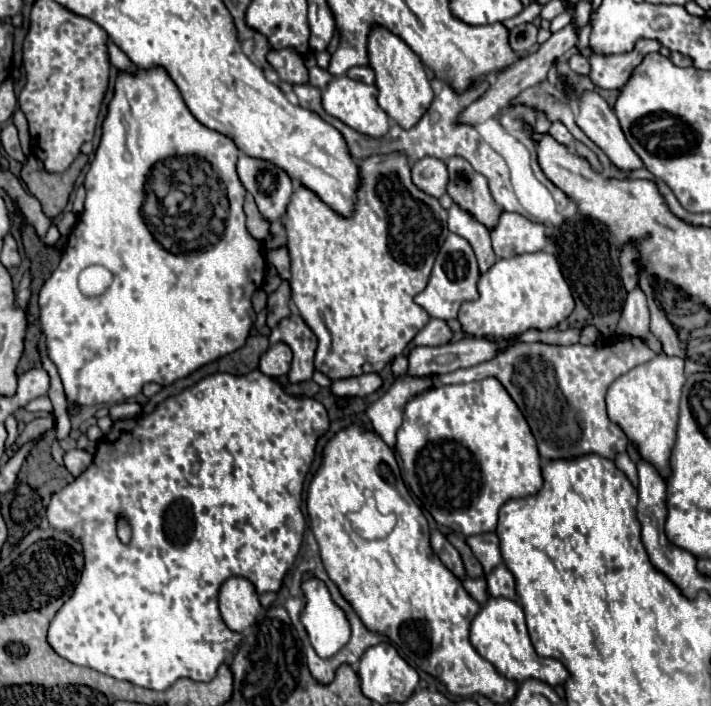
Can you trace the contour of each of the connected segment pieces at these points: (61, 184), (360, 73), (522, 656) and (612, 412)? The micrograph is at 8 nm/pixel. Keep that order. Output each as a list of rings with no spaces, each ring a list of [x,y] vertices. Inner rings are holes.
[[[82,153],[74,165],[64,173],[48,173],[42,163],[30,155],[30,159],[22,167],[22,181],[28,185],[30,193],[40,201],[42,211],[54,219],[58,217],[64,207],[68,205],[68,195],[72,193],[74,181],[82,167],[86,165],[88,157]],[[80,161],[80,163],[78,163]]]
[[[352,67],[348,69],[346,73],[350,79],[358,79],[358,81],[364,81],[364,83],[374,83],[374,71],[370,67]]]
[[[490,597],[488,603],[482,607],[482,611],[474,617],[472,629],[470,629],[470,643],[486,661],[490,661],[496,667],[500,675],[518,683],[526,679],[538,679],[556,687],[556,685],[564,685],[566,675],[570,675],[558,659],[546,659],[534,651],[520,603],[504,599],[504,597],[498,597],[498,599]]]
[[[660,355],[654,357],[652,361],[638,365],[634,369],[630,369],[626,375],[620,375],[608,389],[606,395],[606,405],[608,405],[608,417],[612,423],[616,423],[628,437],[628,441],[636,447],[638,455],[650,463],[660,477],[666,481],[666,463],[670,463],[670,451],[674,449],[676,441],[676,432],[679,416],[680,393],[682,387],[686,383],[686,375],[684,375],[684,361],[680,357],[668,357],[668,355]]]

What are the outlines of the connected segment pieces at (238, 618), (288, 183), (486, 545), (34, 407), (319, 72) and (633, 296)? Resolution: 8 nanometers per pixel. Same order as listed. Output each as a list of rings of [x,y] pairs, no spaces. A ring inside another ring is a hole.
[[[230,577],[220,587],[220,613],[232,631],[244,631],[260,613],[260,601],[254,585],[244,577]]]
[[[240,155],[238,177],[268,221],[280,219],[286,213],[292,195],[292,179],[286,171],[268,161]]]
[[[496,533],[472,535],[466,541],[468,541],[470,549],[474,551],[476,559],[482,563],[484,571],[492,571],[496,565],[502,563],[502,553],[498,551],[498,535]]]
[[[42,395],[40,399],[34,399],[34,401],[30,401],[30,403],[26,403],[24,409],[26,409],[26,411],[32,411],[32,413],[36,413],[36,411],[52,413],[52,405],[50,405],[50,399],[48,399],[46,395]]]
[[[320,67],[310,69],[310,85],[312,87],[318,87],[320,91],[324,91],[330,79],[332,79],[332,75],[326,69],[320,69]]]
[[[634,289],[628,293],[628,299],[622,309],[622,319],[616,327],[616,333],[626,337],[644,337],[650,325],[650,311],[642,289]]]

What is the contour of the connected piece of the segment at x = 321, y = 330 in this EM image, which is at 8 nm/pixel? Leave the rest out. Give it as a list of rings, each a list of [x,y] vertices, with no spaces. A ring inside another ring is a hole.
[[[394,153],[394,155],[384,155],[384,157],[368,157],[362,161],[360,165],[360,175],[362,175],[362,185],[356,193],[356,213],[348,219],[336,215],[326,203],[322,203],[312,191],[308,191],[306,187],[296,187],[292,201],[288,205],[288,213],[286,213],[286,235],[288,235],[288,251],[290,251],[290,259],[292,259],[292,279],[290,279],[290,287],[292,287],[292,301],[298,309],[298,313],[302,315],[302,319],[306,321],[306,325],[314,331],[314,335],[318,337],[318,349],[316,349],[316,369],[320,373],[324,373],[328,379],[348,379],[348,377],[358,377],[362,373],[380,373],[388,363],[394,361],[394,357],[402,355],[404,349],[408,347],[408,343],[414,339],[414,335],[428,323],[428,313],[414,303],[414,295],[418,295],[418,291],[422,291],[422,287],[426,287],[428,279],[430,279],[430,271],[434,265],[434,259],[438,255],[438,249],[442,247],[444,239],[448,237],[448,227],[446,227],[446,219],[448,213],[446,209],[440,207],[438,199],[422,193],[420,189],[414,187],[412,179],[410,179],[410,163],[404,155]]]

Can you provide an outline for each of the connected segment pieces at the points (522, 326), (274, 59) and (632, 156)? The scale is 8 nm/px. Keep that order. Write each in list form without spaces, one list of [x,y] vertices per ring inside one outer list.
[[[526,253],[510,259],[498,259],[478,281],[480,297],[460,307],[458,321],[474,337],[514,337],[528,329],[558,327],[574,311],[572,291],[550,253]]]
[[[292,49],[270,51],[266,59],[274,67],[274,71],[278,73],[280,81],[286,81],[290,85],[298,85],[298,83],[308,81],[308,69],[304,65],[304,59],[296,51],[292,51]]]
[[[596,91],[580,97],[576,125],[608,155],[612,165],[616,165],[620,171],[636,171],[644,167],[642,159],[626,141],[614,111]]]

